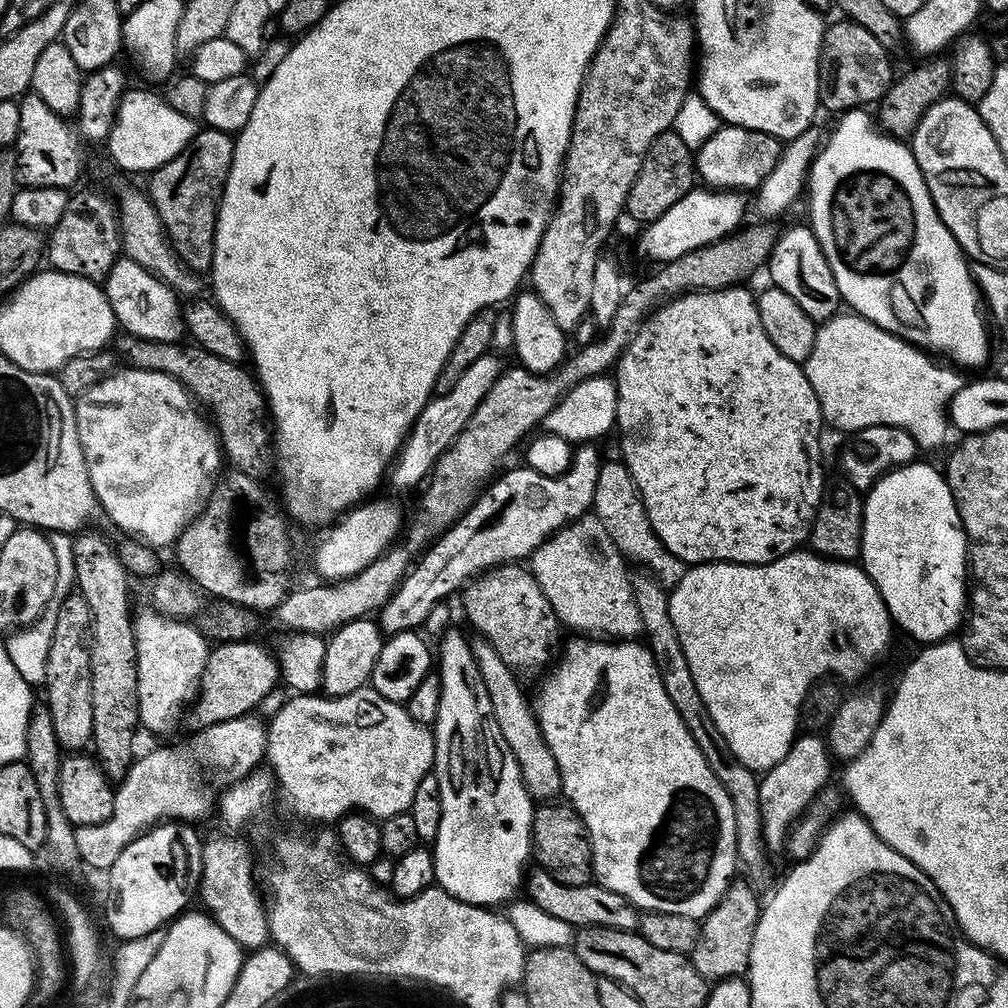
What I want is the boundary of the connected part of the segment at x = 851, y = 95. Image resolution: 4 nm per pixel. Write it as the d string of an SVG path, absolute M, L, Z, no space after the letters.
M840 18L837 24L829 23L824 30L824 37L822 38L822 46L820 47L820 61L818 62L818 98L820 99L820 108L823 111L836 112L835 114L843 114L853 110L863 109L864 104L875 105L886 94L886 90L894 79L894 71L892 72L892 60L890 57L889 49L882 46L882 42L878 42L878 38L874 38L874 34L870 34L870 30L866 30L862 26L858 26L854 21L847 18Z

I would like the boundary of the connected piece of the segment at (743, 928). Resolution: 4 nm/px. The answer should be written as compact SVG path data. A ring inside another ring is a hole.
M743 878L733 879L726 894L704 915L700 921L700 937L690 953L694 970L702 974L709 982L728 980L732 976L743 977L750 966L750 946L754 946L754 930L760 921L762 900L759 900L757 889Z

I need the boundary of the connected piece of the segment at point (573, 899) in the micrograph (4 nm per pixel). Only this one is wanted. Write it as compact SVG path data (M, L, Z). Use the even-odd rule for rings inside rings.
M532 866L526 872L526 892L527 888L526 896L529 901L537 904L551 917L571 924L573 929L606 926L614 930L637 931L638 909L636 905L631 904L626 898L622 898L622 894L614 894L614 890L605 888L599 882L582 886L566 886L554 878L550 878L550 874L546 874L546 870Z

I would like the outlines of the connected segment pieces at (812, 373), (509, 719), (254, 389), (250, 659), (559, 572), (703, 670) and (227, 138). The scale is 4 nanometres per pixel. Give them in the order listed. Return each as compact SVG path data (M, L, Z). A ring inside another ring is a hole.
M837 314L817 327L814 350L810 350L810 358L802 365L810 386L814 386L814 394L818 394L820 412L825 421L848 432L847 434L855 434L870 426L888 424L892 428L905 428L916 440L917 449L942 447L948 440L948 432L950 433L946 409L954 393L966 382L965 377L960 377L961 373L955 367L943 368L942 365L935 364L932 361L935 359L927 351L882 330L866 317L844 315Z
M483 638L471 641L474 662L478 664L478 674L482 674L482 683L486 686L486 694L490 694L490 706L494 718L498 722L498 730L506 742L506 746L514 754L518 762L518 770L522 774L522 782L526 786L528 795L536 802L552 802L561 795L562 774L558 770L558 762L554 754L550 754L550 746L546 746L546 738L536 721L533 705L524 697L520 689L517 673L512 671L502 658L498 658L498 650L490 646L490 642Z
M127 334L115 337L114 351L127 367L161 372L187 388L201 405L208 407L207 415L210 420L212 415L219 447L223 455L228 455L232 463L229 465L248 476L263 477L268 464L270 468L270 424L266 419L264 392L244 364L226 362L226 358L218 358L218 354L210 354L210 350L191 342L154 342Z
M252 638L226 640L209 651L208 668L202 674L198 695L186 716L193 729L207 730L218 722L255 713L265 697L277 689L282 680L277 657L254 641Z
M595 514L579 516L572 524L565 524L546 542L542 542L532 551L530 571L542 594L546 594L546 602L554 606L554 614L565 629L573 628L573 633L589 638L607 638L615 641L630 640L643 633L642 618L638 614L638 605L634 603L629 565L618 546L614 546L614 538L606 534L606 526L598 522Z
M811 550L787 552L785 556L769 564L697 564L685 571L684 577L671 589L668 601L670 618L674 618L674 626L678 629L678 642L682 642L682 654L686 654L686 662L694 674L694 683L698 685L698 694L702 694L702 702L706 702L706 710L710 718L714 718L714 726L722 730L726 746L734 750L734 758L738 758L742 766L757 774L770 771L774 766L778 766L778 762L782 762L782 758L786 758L786 750L790 750L793 740L798 735L800 704L813 684L821 678L835 678L840 682L862 679L887 654L888 647L892 644L892 632L894 633L892 617L886 610L886 602L882 602L878 586L874 586L874 582L866 575L861 565L846 560L830 560L826 556L816 555Z
M201 127L175 158L151 173L149 180L152 181L146 187L146 195L154 210L158 210L158 218L176 256L197 274L207 273L212 267L216 216L220 212L220 195L230 174L235 145L233 133Z

